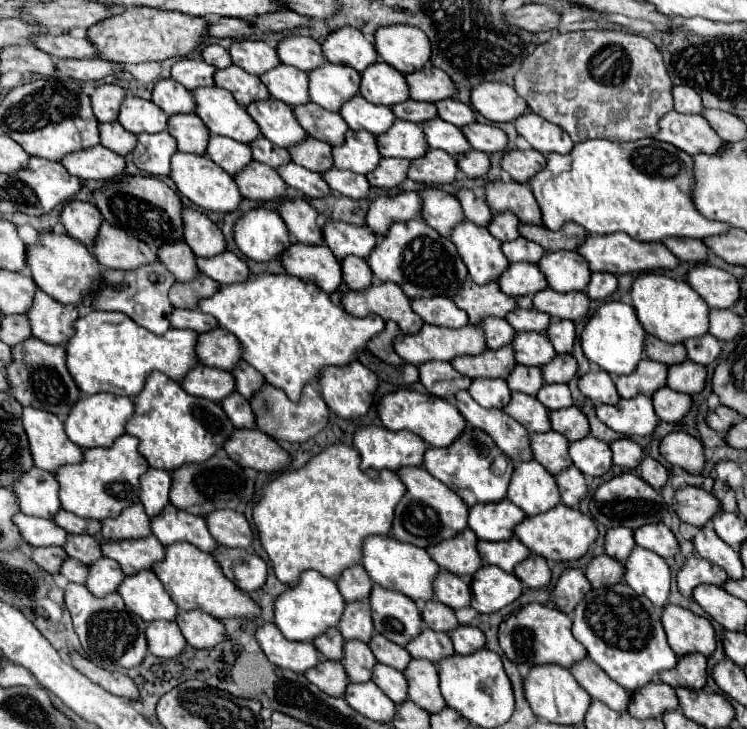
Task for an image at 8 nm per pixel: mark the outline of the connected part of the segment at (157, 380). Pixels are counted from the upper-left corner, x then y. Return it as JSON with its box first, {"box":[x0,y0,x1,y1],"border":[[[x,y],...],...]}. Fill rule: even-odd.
{"box":[126,372,234,472],"border":[[[150,372],[146,378],[144,388],[134,396],[134,414],[126,422],[126,434],[136,436],[140,440],[138,452],[146,458],[150,468],[162,468],[166,472],[172,472],[174,468],[186,464],[186,462],[202,462],[214,456],[216,450],[222,448],[224,440],[230,438],[230,432],[234,430],[234,424],[230,424],[228,416],[222,412],[222,406],[216,402],[210,402],[206,398],[194,398],[186,394],[174,380],[162,376],[162,372]]]}

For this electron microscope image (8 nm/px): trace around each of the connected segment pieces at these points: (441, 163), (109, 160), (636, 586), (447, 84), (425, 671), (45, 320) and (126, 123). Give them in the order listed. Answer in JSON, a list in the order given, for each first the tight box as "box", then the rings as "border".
[{"box":[408,148,458,184],"border":[[[428,148],[422,158],[416,158],[410,162],[408,178],[422,184],[450,184],[454,182],[458,172],[454,156]]]},{"box":[60,144,124,180],"border":[[[100,144],[70,152],[60,160],[60,164],[80,180],[112,180],[124,174],[124,158],[114,156],[114,152]]]},{"box":[624,546,670,608],"border":[[[634,546],[628,560],[624,562],[626,584],[646,598],[652,600],[654,606],[662,608],[670,596],[670,568],[666,560],[652,550]]]},{"box":[404,64,454,102],"border":[[[426,64],[418,72],[404,74],[410,98],[420,102],[438,102],[444,98],[454,98],[454,82],[442,72],[440,68],[434,68],[432,64]]]},{"box":[404,658,446,712],"border":[[[412,658],[404,670],[404,676],[408,682],[408,698],[420,708],[426,712],[438,712],[446,706],[440,698],[442,694],[438,688],[438,672],[432,662]]]},{"box":[26,290,78,346],"border":[[[38,290],[34,294],[32,306],[26,312],[26,318],[30,322],[32,336],[46,344],[64,346],[66,340],[74,334],[72,322],[78,318],[78,308],[72,304],[60,304]]]},{"box":[118,94,166,132],"border":[[[128,94],[122,100],[118,122],[128,132],[162,132],[166,130],[166,114],[150,100]]]}]

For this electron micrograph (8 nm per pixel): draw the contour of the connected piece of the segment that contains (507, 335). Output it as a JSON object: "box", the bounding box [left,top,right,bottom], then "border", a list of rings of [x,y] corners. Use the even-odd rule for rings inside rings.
{"box":[478,318,514,350],"border":[[[484,318],[478,328],[484,332],[486,336],[486,346],[492,350],[502,348],[504,344],[510,344],[510,340],[514,338],[514,328],[510,328],[510,324],[506,324],[504,318]]]}

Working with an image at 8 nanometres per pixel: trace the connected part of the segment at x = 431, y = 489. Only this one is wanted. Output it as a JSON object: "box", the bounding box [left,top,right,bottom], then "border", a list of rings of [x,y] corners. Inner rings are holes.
{"box":[392,468,468,548],"border":[[[400,468],[396,470],[398,478],[406,486],[406,492],[402,500],[398,502],[394,510],[394,520],[392,520],[392,536],[398,538],[400,542],[410,542],[420,548],[428,548],[430,544],[438,544],[444,538],[452,538],[458,532],[462,532],[468,516],[468,506],[462,504],[462,498],[446,488],[442,482],[432,480],[432,476],[424,468]]]}

